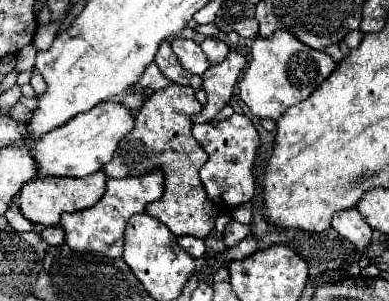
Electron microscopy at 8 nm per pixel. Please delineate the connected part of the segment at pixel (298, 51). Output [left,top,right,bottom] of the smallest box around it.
[240,31,336,121]

